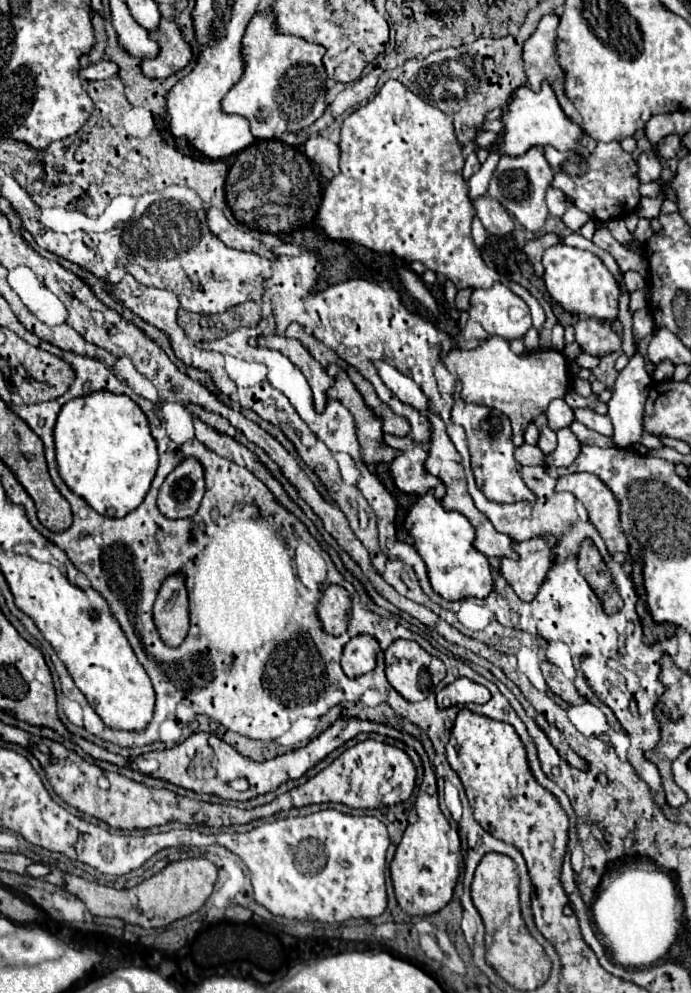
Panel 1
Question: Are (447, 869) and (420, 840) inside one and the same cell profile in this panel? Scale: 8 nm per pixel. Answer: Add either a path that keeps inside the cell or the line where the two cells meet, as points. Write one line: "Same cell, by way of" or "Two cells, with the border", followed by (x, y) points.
Same cell, by way of (451, 864)

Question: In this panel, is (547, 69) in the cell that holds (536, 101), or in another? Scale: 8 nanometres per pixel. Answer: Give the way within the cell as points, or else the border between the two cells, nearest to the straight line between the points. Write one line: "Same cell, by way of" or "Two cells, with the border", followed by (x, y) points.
Two cells, with the border (527, 85), (532, 90), (540, 91), (541, 85), (548, 81), (552, 85), (556, 98), (566, 116), (569, 116), (576, 124), (581, 125)

